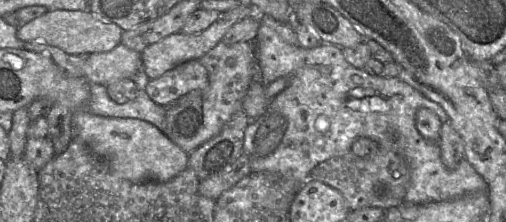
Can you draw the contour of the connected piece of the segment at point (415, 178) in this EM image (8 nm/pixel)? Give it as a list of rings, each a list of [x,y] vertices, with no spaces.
[[[260,23],[259,29],[257,31],[257,35],[254,41],[254,49],[256,60],[258,62],[258,75],[260,72],[260,82],[262,82],[264,85],[267,85],[281,77],[284,77],[289,80],[289,84],[282,92],[280,92],[269,101],[265,112],[260,117],[251,120],[244,131],[243,153],[249,159],[251,173],[277,173],[289,178],[293,178],[299,185],[302,185],[309,180],[310,172],[318,164],[351,151],[352,145],[356,139],[360,137],[367,137],[377,142],[381,148],[396,152],[405,159],[410,171],[410,181],[405,196],[405,202],[407,204],[441,202],[478,192],[487,193],[487,184],[485,180],[465,158],[463,158],[458,166],[453,170],[447,169],[443,165],[438,142],[429,141],[421,136],[421,134],[416,129],[415,116],[419,108],[430,109],[433,113],[436,114],[442,124],[448,121],[448,116],[438,103],[435,103],[426,98],[418,90],[402,81],[399,77],[383,77],[381,75],[372,76],[366,73],[363,68],[356,68],[352,66],[344,58],[342,49],[336,45],[320,43],[317,47],[306,49],[299,46],[298,44],[289,44],[282,40],[281,37],[273,29],[263,23]]]

